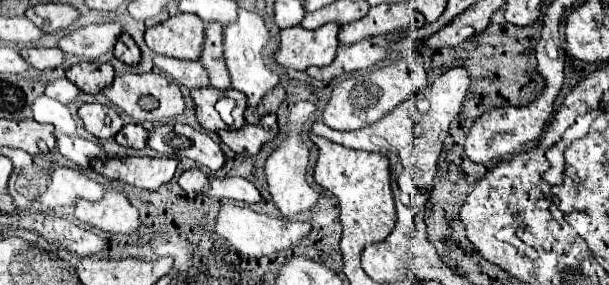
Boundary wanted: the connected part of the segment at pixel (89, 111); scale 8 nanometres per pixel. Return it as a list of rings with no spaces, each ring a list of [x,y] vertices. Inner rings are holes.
[[[86,103],[78,109],[78,115],[86,127],[86,131],[90,131],[96,139],[106,141],[116,137],[116,133],[122,129],[122,119],[120,115],[108,107],[108,105],[100,105],[100,103]]]

